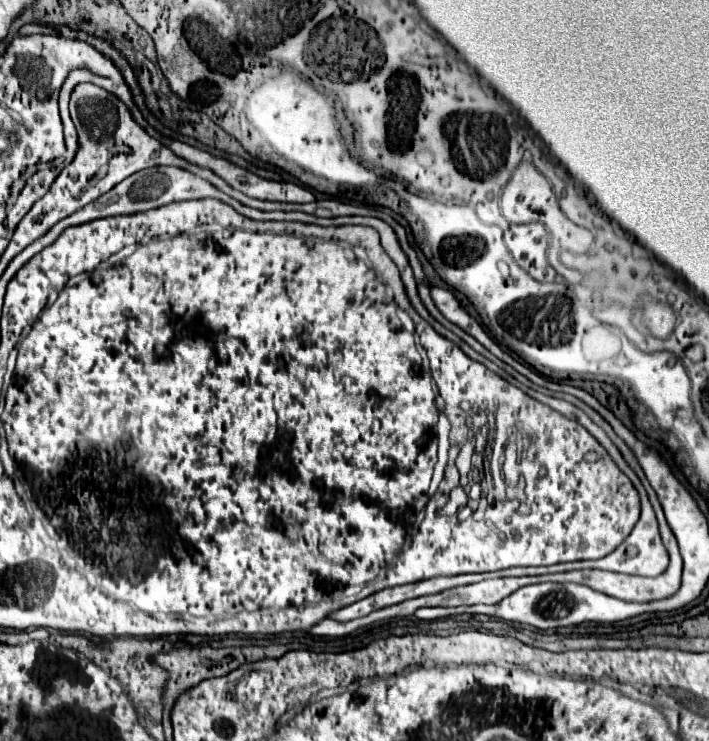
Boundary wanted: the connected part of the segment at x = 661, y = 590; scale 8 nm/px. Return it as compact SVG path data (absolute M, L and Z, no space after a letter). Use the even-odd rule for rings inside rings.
M642 476L640 482L644 484L644 488L646 488L646 492L648 492L648 498L650 498L650 502L652 502L652 508L654 508L654 512L656 512L656 518L658 518L660 536L662 536L662 542L664 542L664 546L666 546L666 550L668 550L668 556L670 556L668 568L666 568L660 576L656 576L656 578L622 574L622 582L618 582L618 574L614 574L614 572L602 572L602 574L598 574L598 570L590 570L590 586L594 586L594 590L598 590L598 592L606 590L608 596L616 596L616 598L620 598L620 600L630 600L630 602L650 602L650 600L658 600L658 598L668 598L670 594L674 594L674 592L678 590L678 586L680 586L680 574L682 574L682 558L680 558L680 552L678 552L678 544L676 544L676 538L674 538L670 526L666 524L666 518L664 518L664 512L662 512L662 508L660 508L660 502L656 500L656 494L654 494L654 490L650 488L650 484L646 482L646 476Z

